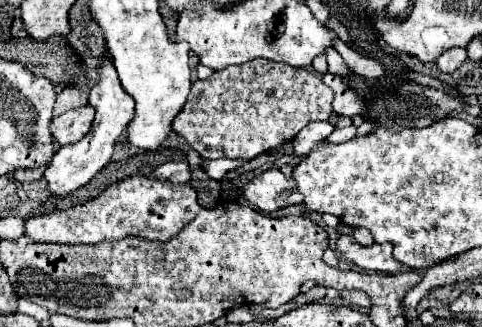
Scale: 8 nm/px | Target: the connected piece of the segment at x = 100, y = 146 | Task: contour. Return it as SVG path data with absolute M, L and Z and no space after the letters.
M111 60L103 62L99 82L97 82L97 86L93 86L93 90L89 94L89 104L95 108L95 120L91 124L89 134L75 144L59 148L57 154L53 156L51 164L45 170L49 190L57 196L67 196L69 192L85 186L111 160L117 138L121 136L121 132L133 118L133 98L129 98L129 94L125 94L121 80L117 78L117 72L113 70Z

